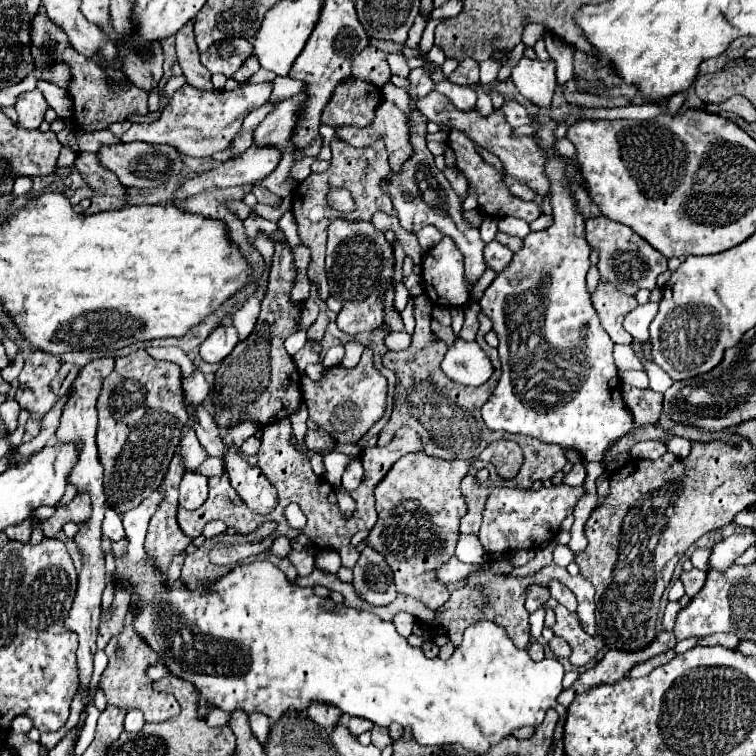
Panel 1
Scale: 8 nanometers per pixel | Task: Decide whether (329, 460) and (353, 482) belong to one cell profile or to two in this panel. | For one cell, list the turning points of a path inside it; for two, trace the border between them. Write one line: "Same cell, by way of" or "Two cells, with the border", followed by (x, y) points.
Two cells, with the border (342, 488), (342, 475), (345, 471), (345, 468), (347, 467), (347, 464), (351, 461), (352, 457)

